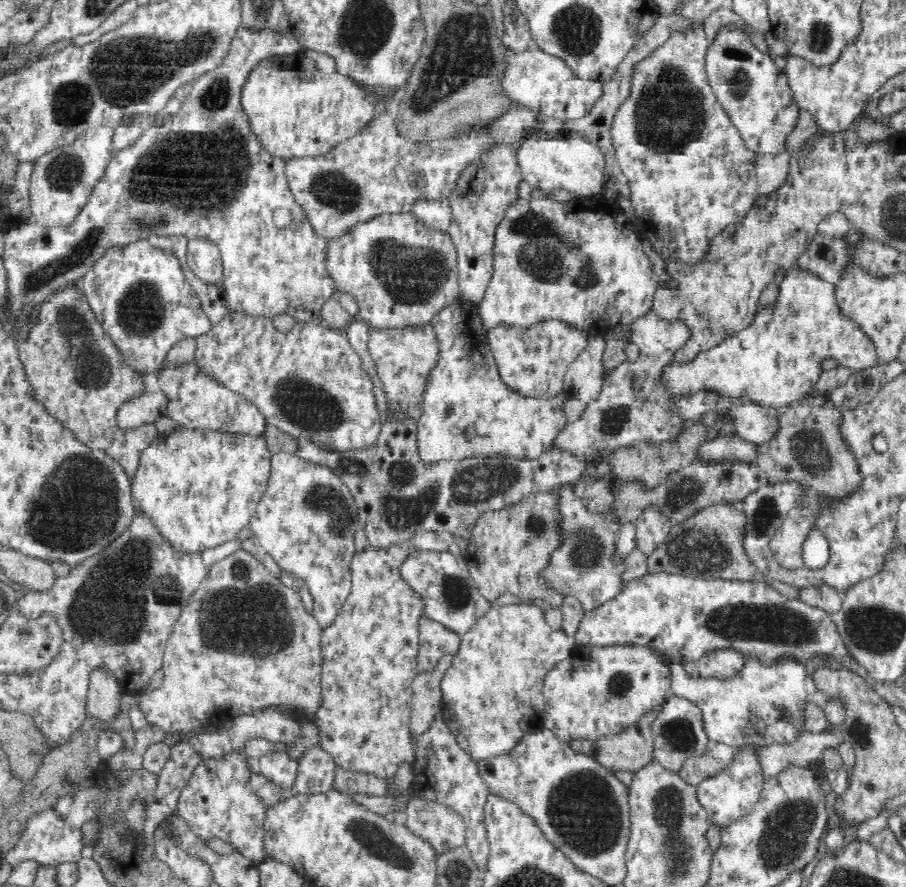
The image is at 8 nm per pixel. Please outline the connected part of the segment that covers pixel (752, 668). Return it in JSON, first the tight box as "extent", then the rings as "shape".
{"extent":[669,656,808,750],"shape":[[[746,656],[746,666],[744,666],[744,670],[740,672],[741,674],[736,679],[729,679],[726,681],[719,679],[702,679],[700,677],[694,678],[688,676],[680,663],[670,663],[669,666],[673,673],[671,687],[672,694],[689,700],[701,710],[703,729],[710,741],[726,744],[737,750],[738,748],[743,748],[744,746],[754,746],[757,748],[772,746],[772,744],[776,743],[792,744],[792,742],[796,742],[796,740],[798,740],[798,736],[800,736],[800,734],[803,734],[804,724],[806,724],[806,696],[808,696],[808,692],[806,692],[806,678],[808,678],[808,672],[806,671],[805,665],[800,664],[797,662],[797,660],[786,658],[786,660],[782,660],[780,664],[772,664],[772,666],[767,666],[767,664],[762,664],[759,662],[759,660]]]}

